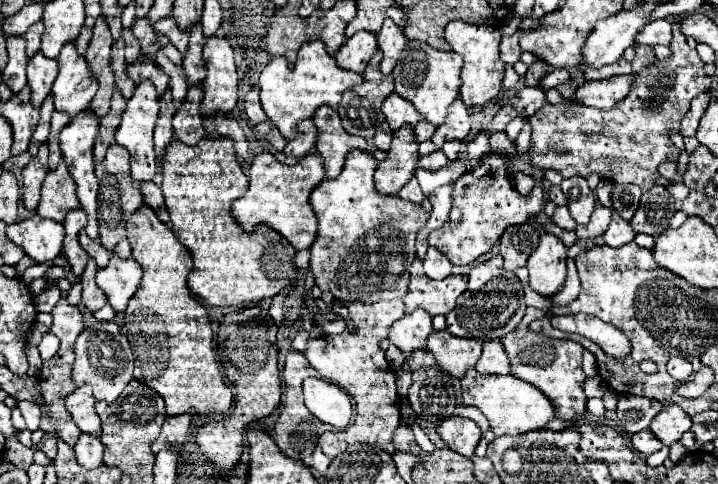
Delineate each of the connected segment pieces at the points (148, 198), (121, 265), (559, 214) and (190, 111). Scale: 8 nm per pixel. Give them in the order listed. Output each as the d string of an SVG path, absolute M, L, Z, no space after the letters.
M153 181L141 183L139 189L141 189L141 193L143 193L143 203L145 203L147 207L151 207L153 211L165 209L165 205L163 205L163 193L161 193L161 189L159 189Z
M111 255L111 261L105 269L97 271L97 287L105 291L107 303L113 307L115 313L123 313L129 299L139 287L141 281L141 267L133 259L119 259Z
M565 205L555 209L555 213L551 215L551 221L553 221L555 225L559 225L561 229L567 229L567 231L573 231L573 229L577 227L575 219L573 219L573 217L569 217L569 209L567 209Z
M201 85L189 87L181 111L175 113L173 137L185 145L197 145L205 137L201 119Z

